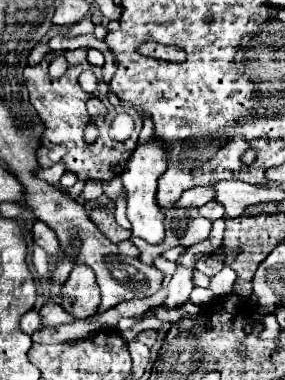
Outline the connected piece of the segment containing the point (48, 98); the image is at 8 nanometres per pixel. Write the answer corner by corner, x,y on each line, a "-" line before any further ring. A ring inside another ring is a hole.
72,50
72,52
64,54
64,56
68,60
68,70
66,70
66,74
62,78
56,78
56,80
52,80
50,74
48,74
48,66
54,60
52,52
38,66
24,68
24,82
26,82
28,94
30,94
30,102
36,108
38,116
44,120
44,128
46,128
44,136
40,136
40,148
36,150
36,158
38,158
38,164
42,168
50,168
50,166
62,162
66,166
66,170
72,172
72,174
76,174
78,180
82,180
82,182
88,182
88,180
106,182
106,180
114,178
124,168
124,164
128,162
128,156
132,156
132,152
134,152
134,148
138,144
138,136
132,136
130,140
126,140
122,144
110,140
110,136
108,136
108,124
114,118
116,108
110,106
110,102
108,102
106,84
98,76
98,80
100,80
100,100
108,108
108,114
102,120
100,116
90,116
88,114
86,102
90,100
90,94
86,94
80,88
80,84
78,84
80,66
84,66
84,70
86,68
90,70
90,64
86,60
86,50
-
88,120
94,120
94,124
100,130
100,138
94,144
86,144
84,138
82,138
84,126
86,126

